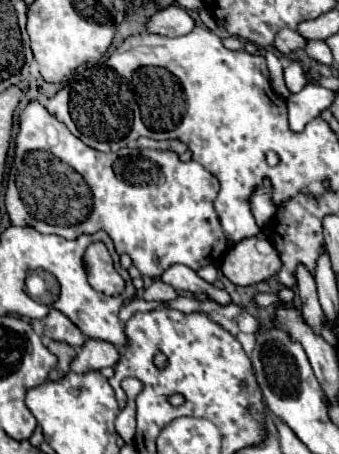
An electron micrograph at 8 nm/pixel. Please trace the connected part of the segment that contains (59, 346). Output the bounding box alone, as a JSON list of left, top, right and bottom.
[44,338,76,374]

